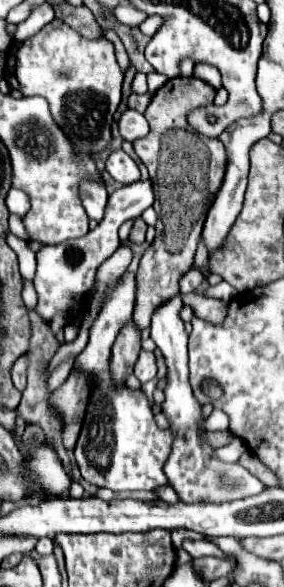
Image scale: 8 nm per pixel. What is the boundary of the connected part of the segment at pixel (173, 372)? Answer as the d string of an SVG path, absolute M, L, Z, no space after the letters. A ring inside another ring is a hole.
M174 295L172 299L164 301L152 315L152 333L156 347L162 351L166 365L168 365L168 385L166 385L166 399L162 405L164 415L170 419L172 429L176 431L176 439L172 445L172 453L164 465L164 473L170 485L176 489L184 503L220 503L232 499L244 499L256 495L264 489L264 485L250 475L240 463L226 465L214 457L212 447L204 441L204 433L198 429L202 421L202 407L194 399L190 383L188 383L188 333L184 329L184 321L180 319L182 297Z

